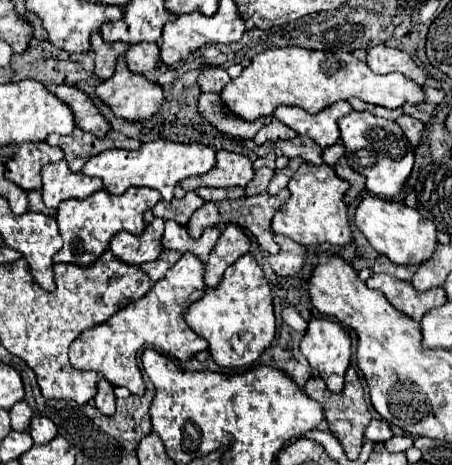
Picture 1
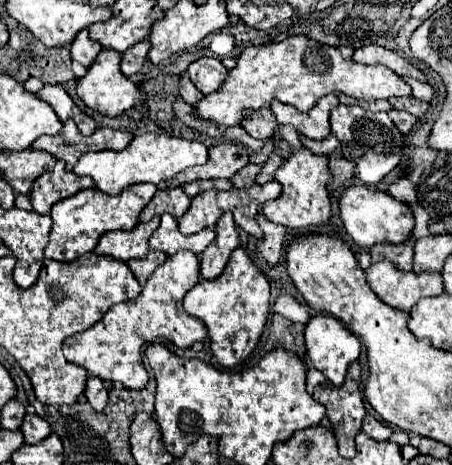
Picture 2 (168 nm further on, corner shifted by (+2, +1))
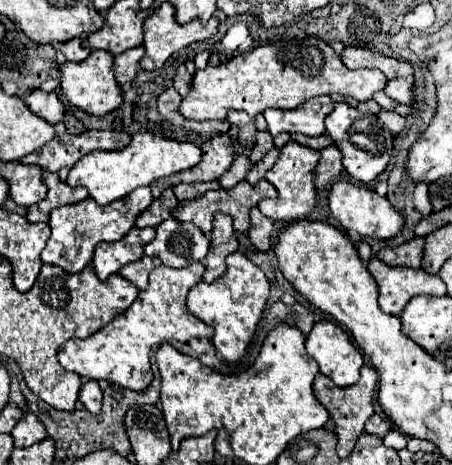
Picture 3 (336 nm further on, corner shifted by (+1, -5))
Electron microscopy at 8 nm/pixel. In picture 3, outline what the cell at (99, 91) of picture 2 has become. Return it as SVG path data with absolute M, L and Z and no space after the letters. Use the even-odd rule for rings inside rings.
M92 51L88 55L88 59L84 59L82 63L66 61L64 65L58 65L62 95L72 105L76 105L82 111L92 113L92 115L106 115L114 109L118 109L122 105L122 93L120 93L120 87L114 79L112 65L114 65L114 57L108 55L108 51Z

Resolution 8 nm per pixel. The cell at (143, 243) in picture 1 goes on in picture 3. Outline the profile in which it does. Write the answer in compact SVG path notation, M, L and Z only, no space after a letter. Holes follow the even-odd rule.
M132 227L132 231L128 231L128 235L124 235L124 239L120 241L98 243L92 257L92 269L96 277L104 281L112 273L118 273L124 265L140 259L144 255L144 245L152 241L154 235L156 235L154 227L146 229Z

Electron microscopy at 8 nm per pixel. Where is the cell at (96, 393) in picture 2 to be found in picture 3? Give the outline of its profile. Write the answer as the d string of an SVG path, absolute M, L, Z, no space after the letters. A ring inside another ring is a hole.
M92 379L84 381L84 385L80 389L80 401L82 401L82 405L92 415L98 415L100 413L100 407L102 407L102 391L100 391L100 387L98 387L96 381L92 381Z

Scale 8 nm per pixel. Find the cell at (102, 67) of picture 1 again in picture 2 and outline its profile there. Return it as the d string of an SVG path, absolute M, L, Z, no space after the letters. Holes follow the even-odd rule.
M83 29L77 33L75 41L71 43L71 57L75 61L79 61L83 67L91 67L101 49L103 47L99 45L99 41L91 41L87 29Z

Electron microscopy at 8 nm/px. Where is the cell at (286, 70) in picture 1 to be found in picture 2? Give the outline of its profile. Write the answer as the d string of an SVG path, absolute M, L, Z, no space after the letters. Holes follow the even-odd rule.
M295 35L281 43L247 47L239 59L237 67L227 73L225 83L211 95L205 95L203 101L195 105L195 111L209 121L215 121L225 127L241 125L243 111L259 111L269 107L271 101L281 101L297 107L299 111L313 109L313 105L329 93L345 93L361 101L391 99L391 97L411 97L411 87L387 67L371 67L355 61L345 61L339 49L329 45L319 45L303 35Z

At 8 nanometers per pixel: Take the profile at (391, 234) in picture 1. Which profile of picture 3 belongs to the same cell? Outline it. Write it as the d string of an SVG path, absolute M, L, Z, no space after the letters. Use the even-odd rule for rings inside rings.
M350 181L332 183L330 193L328 193L328 207L330 207L332 215L336 217L336 221L346 231L352 231L362 239L374 237L378 241L386 241L386 239L398 235L404 225L402 215L390 205L390 201L386 197L380 197L374 189L370 189L366 185L356 185Z

